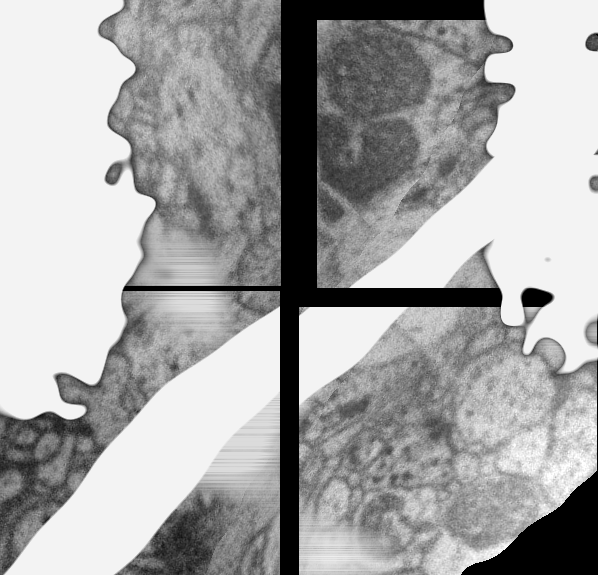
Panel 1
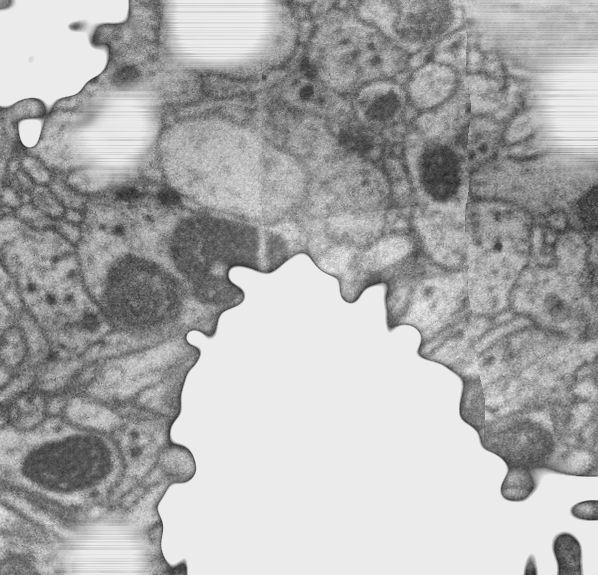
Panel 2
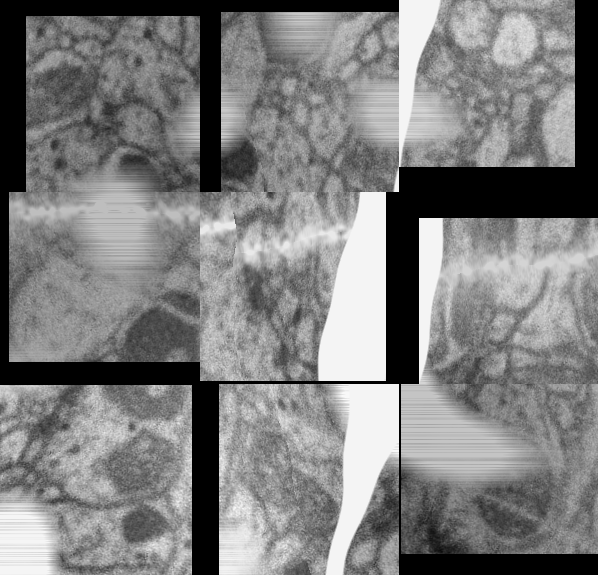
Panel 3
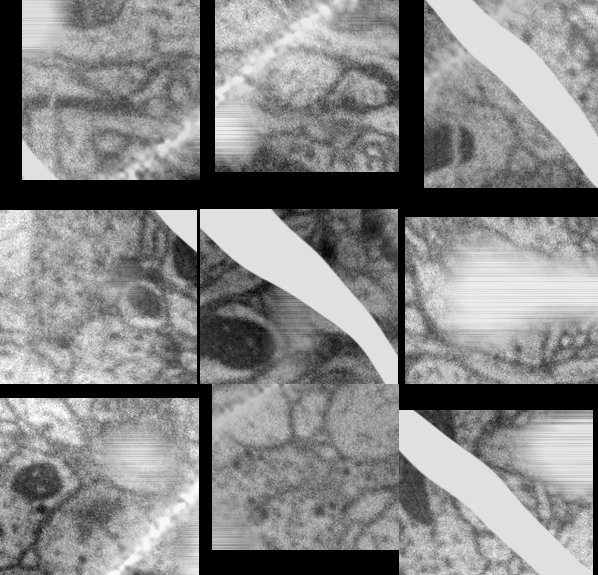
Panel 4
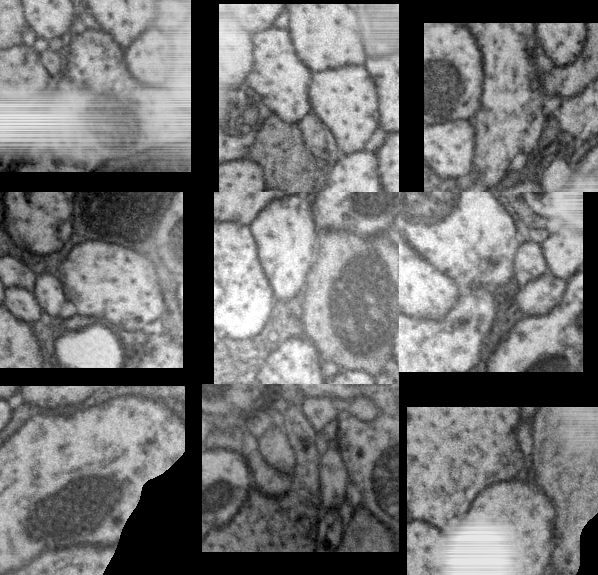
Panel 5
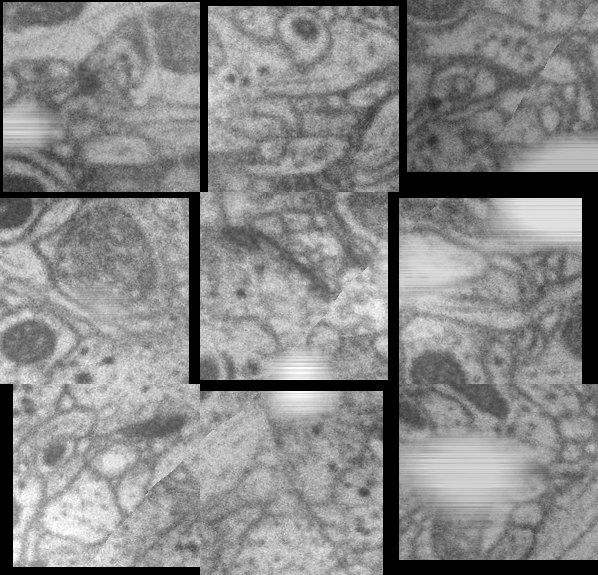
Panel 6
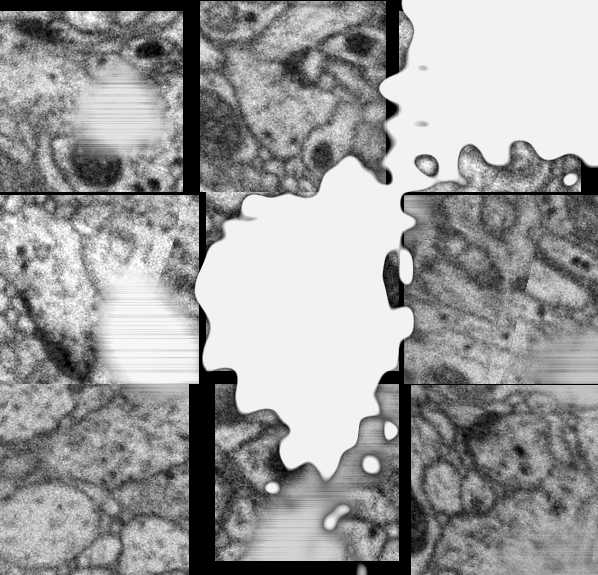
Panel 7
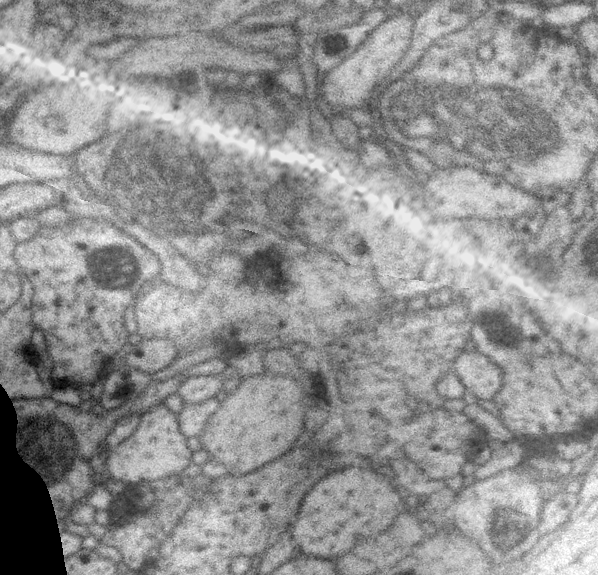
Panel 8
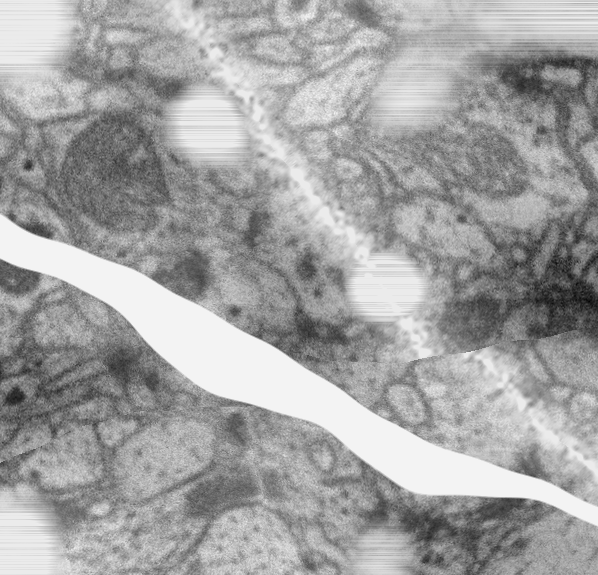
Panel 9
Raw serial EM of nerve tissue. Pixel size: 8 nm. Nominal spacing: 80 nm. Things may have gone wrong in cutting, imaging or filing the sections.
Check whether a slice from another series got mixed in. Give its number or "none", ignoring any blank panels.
5

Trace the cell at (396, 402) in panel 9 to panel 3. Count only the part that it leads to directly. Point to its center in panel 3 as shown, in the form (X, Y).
(137, 119)

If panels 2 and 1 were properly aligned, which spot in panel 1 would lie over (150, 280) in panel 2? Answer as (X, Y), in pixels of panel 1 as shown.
(389, 91)

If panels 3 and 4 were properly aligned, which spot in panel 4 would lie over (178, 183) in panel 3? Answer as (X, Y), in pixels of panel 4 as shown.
(155, 276)

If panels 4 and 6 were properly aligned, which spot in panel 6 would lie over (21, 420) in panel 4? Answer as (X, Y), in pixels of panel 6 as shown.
(3, 279)

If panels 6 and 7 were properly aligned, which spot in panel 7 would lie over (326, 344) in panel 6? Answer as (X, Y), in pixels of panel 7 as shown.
(88, 222)

